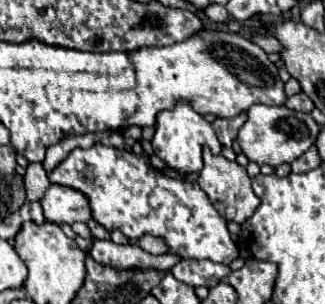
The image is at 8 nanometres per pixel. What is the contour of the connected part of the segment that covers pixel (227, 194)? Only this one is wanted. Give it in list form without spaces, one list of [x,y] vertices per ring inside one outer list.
[[[207,147],[203,149],[203,161],[205,161],[205,167],[199,173],[197,183],[207,193],[209,201],[215,203],[217,207],[225,207],[225,215],[229,217],[229,221],[235,221],[239,225],[245,223],[253,215],[253,211],[257,209],[257,205],[259,205],[259,199],[257,199],[257,195],[251,189],[251,179],[247,175],[245,167],[237,165],[235,161],[225,159],[223,155],[213,155]]]

